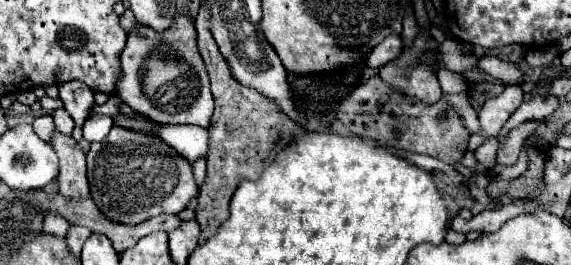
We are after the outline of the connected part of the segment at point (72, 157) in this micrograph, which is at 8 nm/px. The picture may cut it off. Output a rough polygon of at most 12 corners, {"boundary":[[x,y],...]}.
{"boundary":[[54,133],[60,195],[88,199],[86,153],[72,137]]}

